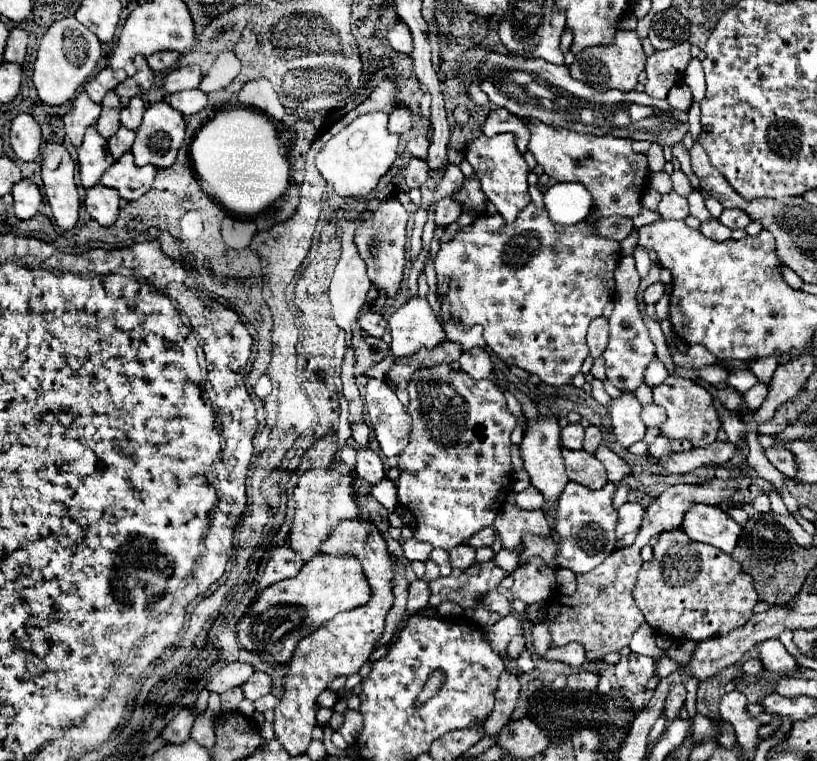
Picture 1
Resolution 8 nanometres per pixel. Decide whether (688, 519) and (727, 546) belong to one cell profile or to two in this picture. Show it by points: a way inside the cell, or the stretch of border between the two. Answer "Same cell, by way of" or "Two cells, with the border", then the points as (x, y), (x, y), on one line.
Same cell, by way of (704, 537)

